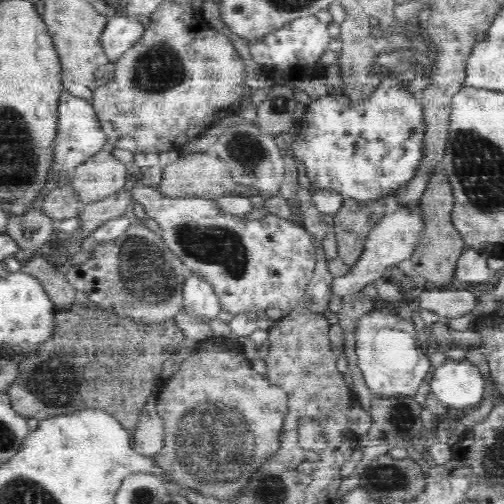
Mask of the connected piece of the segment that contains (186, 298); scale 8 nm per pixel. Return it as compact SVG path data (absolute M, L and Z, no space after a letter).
M190 275L183 284L182 311L204 323L202 318L217 318L221 304L214 289L202 279Z

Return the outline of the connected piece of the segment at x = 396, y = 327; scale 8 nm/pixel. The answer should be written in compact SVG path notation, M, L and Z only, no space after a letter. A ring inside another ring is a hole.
M368 312L360 317L355 331L355 352L366 386L373 397L391 399L394 397L412 397L425 384L430 372L427 354L416 346L416 332L412 320L400 319L400 316L388 313Z

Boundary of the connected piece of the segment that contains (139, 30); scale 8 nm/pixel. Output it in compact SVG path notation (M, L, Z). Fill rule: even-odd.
M114 15L108 18L101 35L102 47L109 60L118 58L141 38L145 28L138 17Z

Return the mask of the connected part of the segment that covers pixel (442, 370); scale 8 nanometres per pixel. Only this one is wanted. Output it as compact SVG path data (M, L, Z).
M446 359L434 369L429 380L430 391L439 400L470 411L478 407L486 392L486 382L478 367L468 359Z

